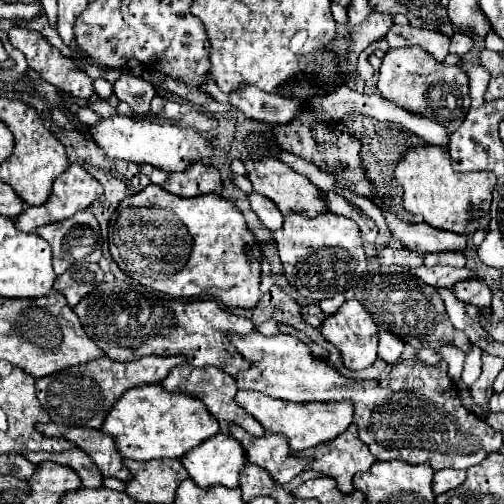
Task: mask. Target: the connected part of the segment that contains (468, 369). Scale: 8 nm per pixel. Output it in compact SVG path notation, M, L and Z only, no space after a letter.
M471 345L471 349L465 355L465 367L463 367L463 375L461 381L471 387L473 381L479 377L481 373L481 349L477 345Z

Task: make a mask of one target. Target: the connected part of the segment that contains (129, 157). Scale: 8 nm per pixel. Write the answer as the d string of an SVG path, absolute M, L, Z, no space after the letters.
M113 115L113 117L101 119L97 125L89 125L87 133L91 133L93 141L111 159L151 163L167 171L183 171L187 165L195 161L203 161L205 157L211 155L211 145L195 129L171 125L167 121L137 121L131 117Z

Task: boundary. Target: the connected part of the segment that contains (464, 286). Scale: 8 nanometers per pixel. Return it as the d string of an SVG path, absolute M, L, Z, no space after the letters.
M475 279L475 281L459 281L459 285L453 285L451 291L463 303L469 303L469 305L475 305L475 307L489 307L491 305L491 291L479 279Z

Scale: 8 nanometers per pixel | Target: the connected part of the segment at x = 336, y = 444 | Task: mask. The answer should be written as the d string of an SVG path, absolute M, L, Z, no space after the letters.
M355 423L335 437L335 441L313 447L309 455L313 455L311 467L327 477L333 477L343 493L351 493L355 489L353 475L357 471L367 471L377 461L373 453L367 451L367 445L359 441Z

